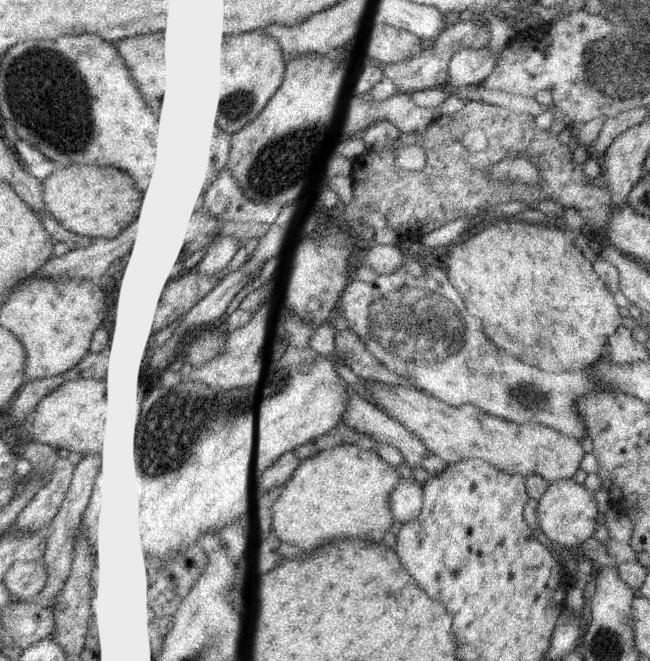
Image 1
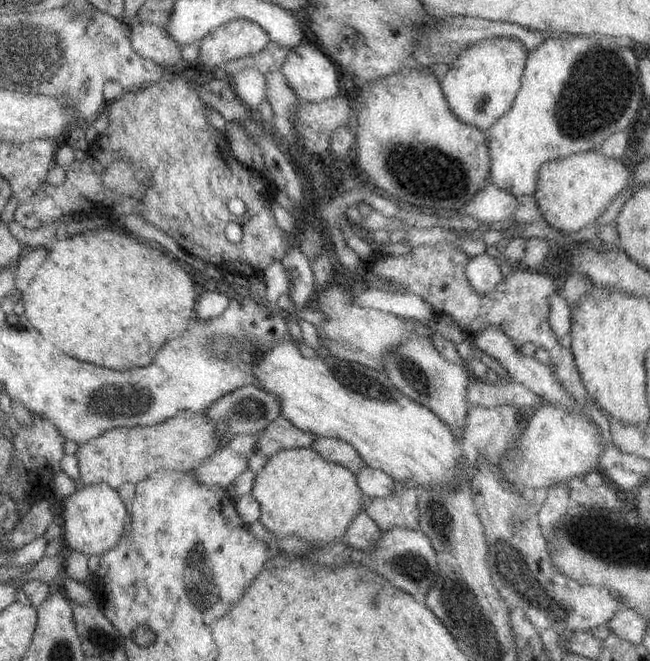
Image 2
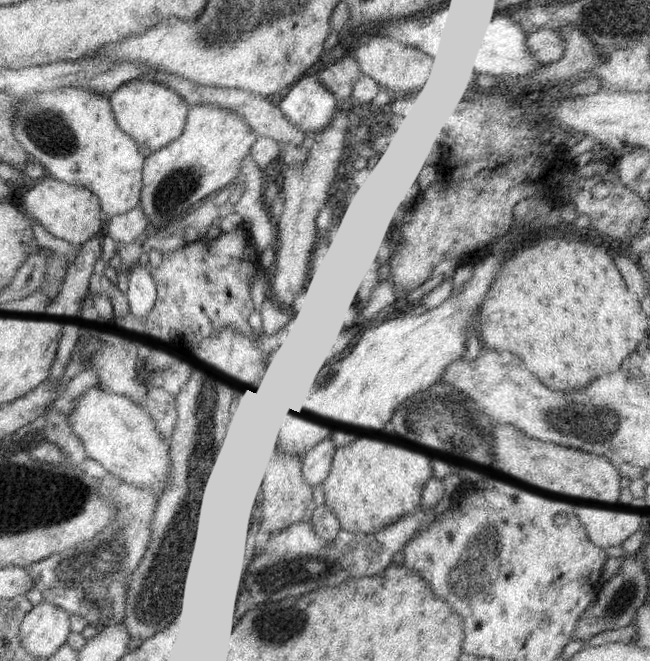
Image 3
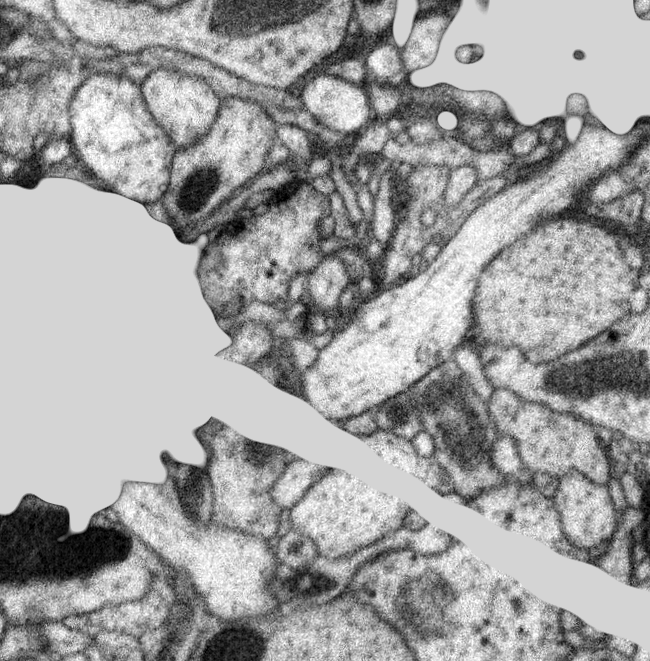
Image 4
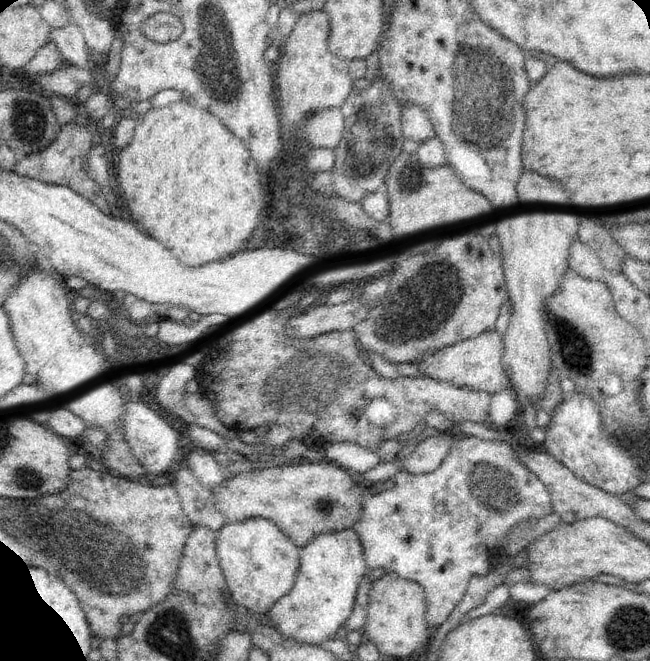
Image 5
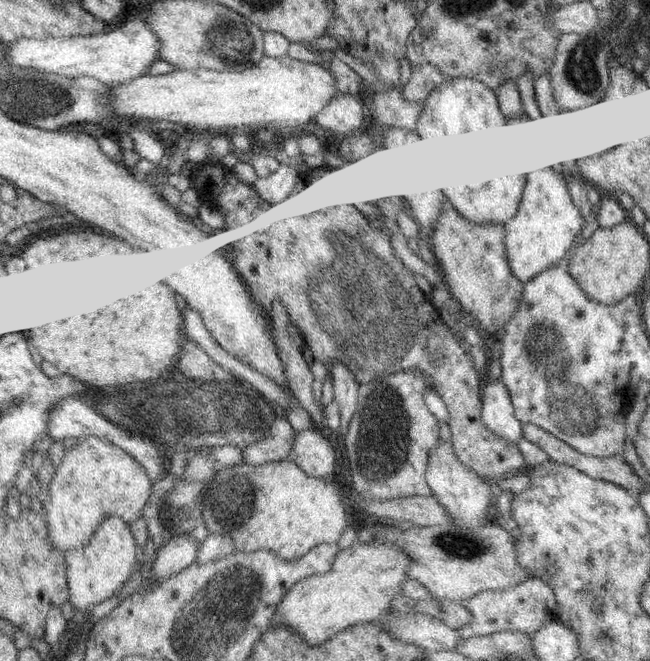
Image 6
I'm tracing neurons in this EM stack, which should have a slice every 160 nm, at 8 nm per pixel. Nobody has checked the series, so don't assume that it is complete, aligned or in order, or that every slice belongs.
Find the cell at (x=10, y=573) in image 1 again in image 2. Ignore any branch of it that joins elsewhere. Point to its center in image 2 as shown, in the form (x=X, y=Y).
(x=522, y=569)

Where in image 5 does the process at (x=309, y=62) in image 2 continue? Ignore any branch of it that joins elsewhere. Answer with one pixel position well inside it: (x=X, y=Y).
(x=152, y=439)

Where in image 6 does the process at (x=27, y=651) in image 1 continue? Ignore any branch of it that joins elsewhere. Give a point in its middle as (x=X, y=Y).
(x=555, y=645)

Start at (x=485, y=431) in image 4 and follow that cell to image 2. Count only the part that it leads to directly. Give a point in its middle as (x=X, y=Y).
(x=250, y=411)

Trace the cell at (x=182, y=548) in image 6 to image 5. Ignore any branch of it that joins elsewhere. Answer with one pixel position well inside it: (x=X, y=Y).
(x=417, y=126)

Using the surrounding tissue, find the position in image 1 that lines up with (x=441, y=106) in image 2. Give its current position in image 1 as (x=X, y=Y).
(x=273, y=110)

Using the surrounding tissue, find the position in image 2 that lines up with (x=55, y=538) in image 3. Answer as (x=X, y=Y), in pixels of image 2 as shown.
(x=568, y=576)

